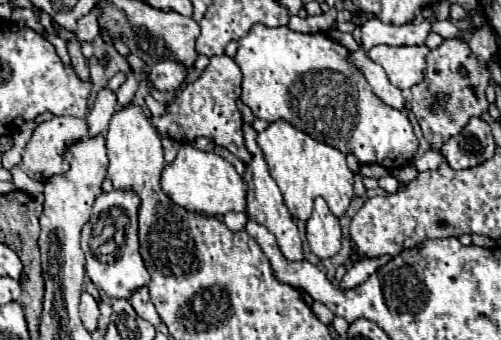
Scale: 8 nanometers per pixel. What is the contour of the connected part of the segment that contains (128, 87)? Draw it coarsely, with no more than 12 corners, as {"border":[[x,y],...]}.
{"border":[[130,74],[116,92],[118,108],[132,102],[142,78],[148,74]]}

